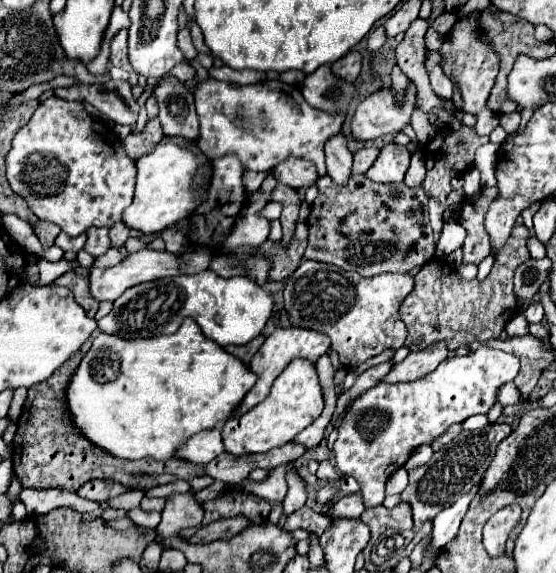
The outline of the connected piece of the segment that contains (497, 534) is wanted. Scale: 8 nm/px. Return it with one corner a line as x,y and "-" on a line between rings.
508,505
494,513
486,527
484,527
484,549
488,551
490,557
500,557
504,555
506,541
512,533
512,529
520,521
520,507
518,505

